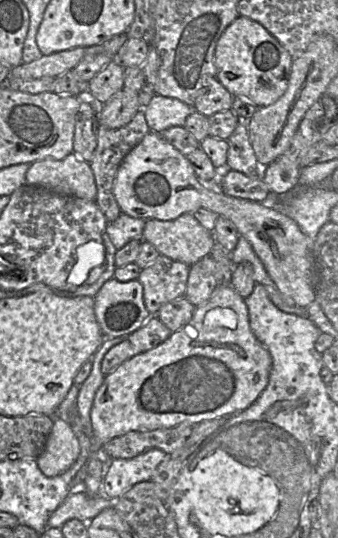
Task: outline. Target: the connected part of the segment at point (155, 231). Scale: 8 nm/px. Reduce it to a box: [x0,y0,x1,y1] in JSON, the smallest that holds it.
[143,213,216,266]

